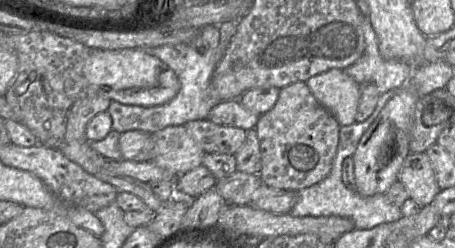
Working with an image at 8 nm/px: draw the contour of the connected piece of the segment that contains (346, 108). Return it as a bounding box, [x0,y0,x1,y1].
[306,69,361,126]

